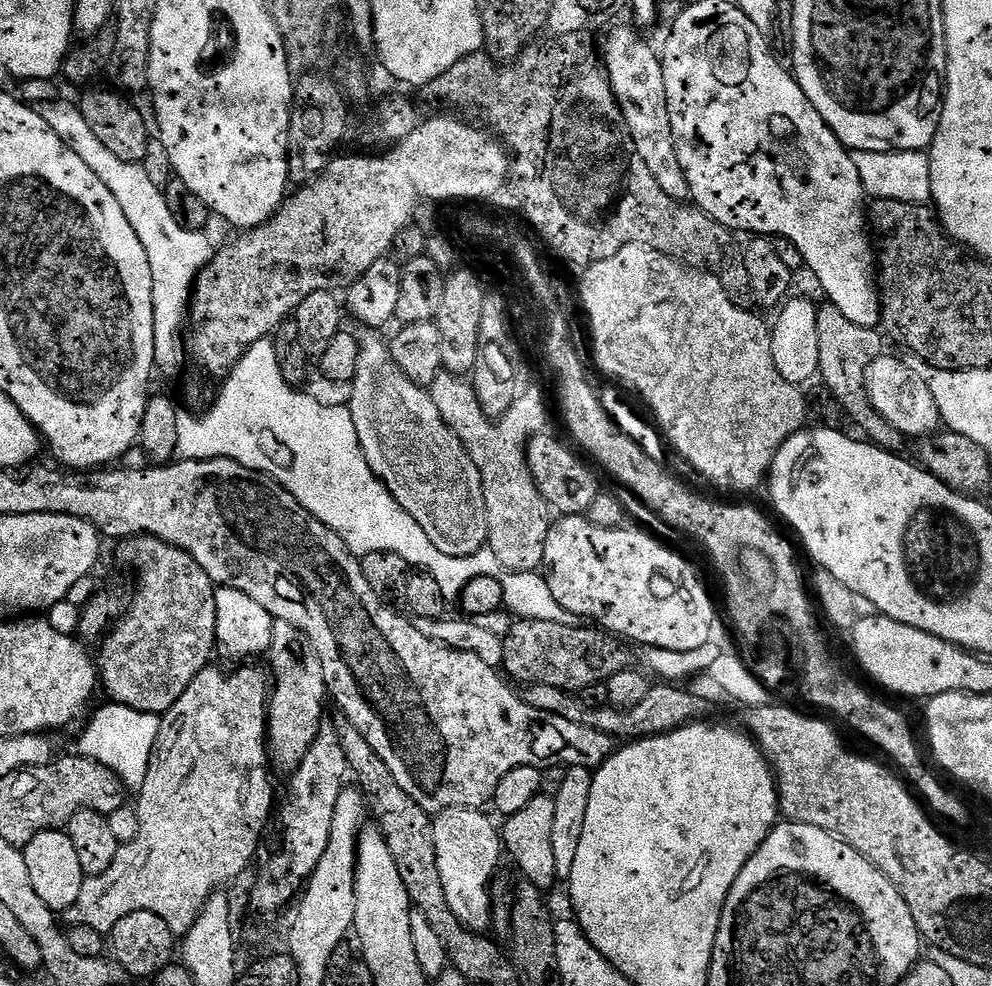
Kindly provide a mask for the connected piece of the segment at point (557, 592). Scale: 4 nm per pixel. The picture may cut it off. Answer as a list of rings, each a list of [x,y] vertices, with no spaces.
[[[561,515],[559,519],[560,521],[557,524],[555,521],[549,527],[546,534],[543,567],[545,569],[549,568],[549,572],[546,572],[546,579],[550,586],[550,594],[554,594],[554,598],[558,601],[558,606],[562,606],[562,610],[566,610],[578,618],[589,616],[592,619],[589,621],[595,622],[603,631],[610,632],[617,638],[623,638],[633,645],[636,643],[636,646],[661,648],[662,650],[698,650],[702,646],[713,643],[714,636],[712,636],[712,631],[716,628],[716,608],[712,605],[712,600],[708,597],[708,592],[704,589],[704,584],[700,581],[699,574],[678,553],[671,552],[666,545],[659,544],[654,537],[647,536],[644,532],[635,532],[630,526],[603,528],[583,515]]]

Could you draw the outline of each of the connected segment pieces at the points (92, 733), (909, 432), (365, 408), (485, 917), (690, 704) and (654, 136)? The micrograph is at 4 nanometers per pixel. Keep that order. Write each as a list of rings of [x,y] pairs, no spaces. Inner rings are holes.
[[[108,702],[89,722],[88,729],[81,734],[78,752],[87,760],[114,770],[125,789],[138,790],[146,782],[146,770],[150,766],[150,754],[154,750],[159,729],[160,716],[157,713],[139,712],[127,708],[125,704]]]
[[[888,355],[879,356],[864,376],[864,391],[868,393],[868,402],[873,410],[886,418],[886,422],[890,422],[890,426],[898,429],[905,438],[923,438],[941,431],[938,402],[934,402],[930,386],[926,386],[911,363],[903,364],[898,357]]]
[[[364,330],[361,333],[358,336],[358,370],[350,385],[350,407],[362,454],[370,470],[386,485],[390,494],[402,506],[402,510],[406,510],[406,514],[410,514],[410,518],[414,518],[414,522],[418,522],[418,526],[426,530],[430,542],[434,542],[434,546],[438,546],[442,554],[473,556],[482,551],[488,543],[486,498],[478,466],[474,466],[458,434],[454,434],[454,430],[446,426],[442,414],[438,414],[438,406],[434,406],[431,391],[415,384],[401,370],[398,362],[394,362],[389,341],[383,340],[380,337],[383,335],[376,330]]]
[[[451,808],[445,812],[435,813],[432,821],[434,830],[434,850],[438,854],[438,874],[442,874],[442,890],[446,890],[446,902],[458,918],[471,932],[487,933],[492,927],[492,892],[490,885],[497,875],[496,867],[502,856],[502,836],[492,825],[488,816],[475,808]]]
[[[660,682],[652,687],[650,694],[634,710],[620,712],[611,706],[603,708],[585,708],[579,695],[563,692],[558,686],[542,686],[529,684],[523,689],[523,698],[534,710],[542,710],[546,714],[554,714],[558,718],[566,718],[566,722],[578,722],[590,726],[594,730],[602,730],[602,734],[615,738],[620,742],[644,740],[648,736],[661,736],[687,724],[703,721],[710,711],[710,705],[702,698],[696,698],[687,687],[673,686],[668,682]]]
[[[613,27],[608,37],[605,38],[604,44],[602,40],[602,63],[605,72],[608,73],[608,81],[612,87],[612,93],[616,96],[616,100],[620,104],[620,108],[624,111],[626,118],[626,127],[632,132],[634,138],[634,146],[636,152],[642,157],[642,162],[646,162],[646,170],[650,170],[650,174],[654,174],[654,182],[658,182],[658,186],[662,186],[662,190],[666,190],[666,194],[670,198],[681,202],[689,199],[690,193],[688,183],[686,182],[686,174],[682,170],[682,166],[676,157],[676,143],[674,142],[674,130],[670,126],[670,110],[666,106],[666,86],[664,85],[664,66],[661,57],[635,32],[637,29],[632,28],[616,28]]]

